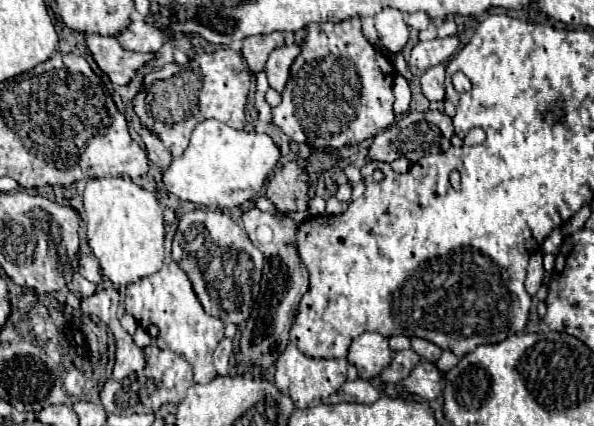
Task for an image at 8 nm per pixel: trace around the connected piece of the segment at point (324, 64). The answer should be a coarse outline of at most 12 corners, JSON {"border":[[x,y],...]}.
{"border":[[358,17],[310,23],[272,121],[356,147],[394,123]]}

